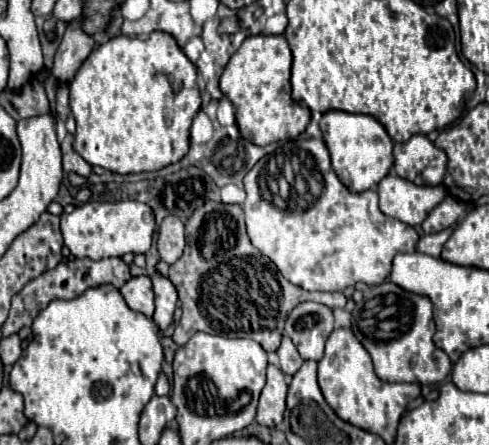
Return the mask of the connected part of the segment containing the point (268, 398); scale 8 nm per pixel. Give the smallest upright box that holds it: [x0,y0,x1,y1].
[257,361,287,427]

